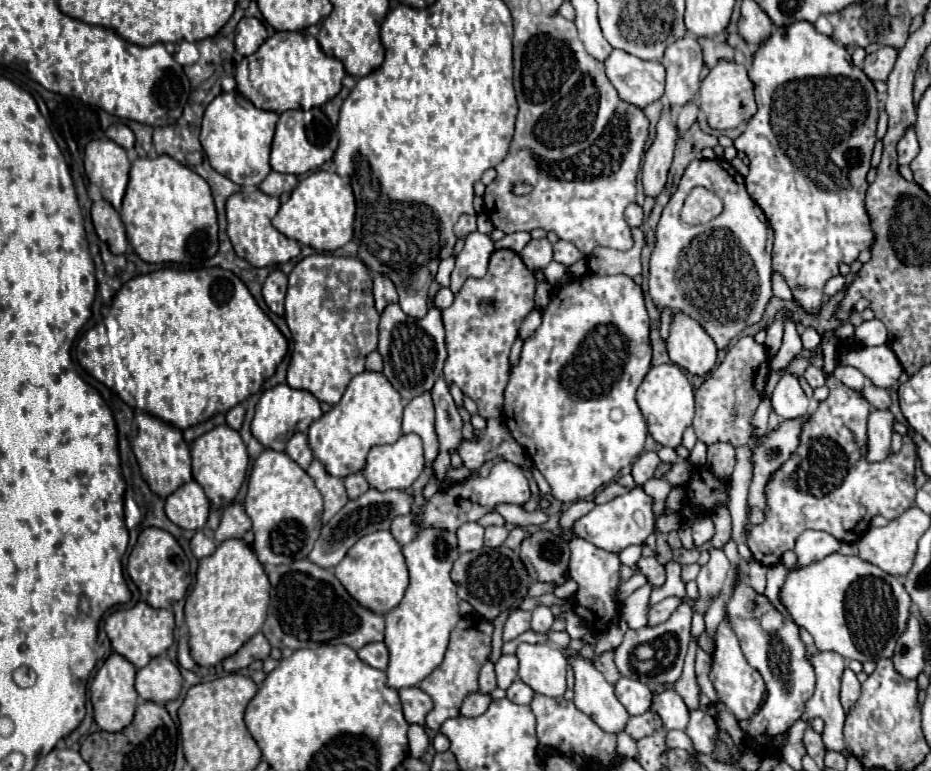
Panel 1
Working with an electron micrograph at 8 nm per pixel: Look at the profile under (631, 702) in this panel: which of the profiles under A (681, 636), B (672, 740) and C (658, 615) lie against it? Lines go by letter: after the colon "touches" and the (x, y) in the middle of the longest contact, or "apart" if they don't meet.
A: touches (638, 681)
B: apart
C: apart

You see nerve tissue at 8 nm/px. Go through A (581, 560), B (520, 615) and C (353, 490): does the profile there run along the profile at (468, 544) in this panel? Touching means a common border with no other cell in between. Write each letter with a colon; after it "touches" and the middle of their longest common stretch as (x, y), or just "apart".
A: apart
B: apart
C: apart

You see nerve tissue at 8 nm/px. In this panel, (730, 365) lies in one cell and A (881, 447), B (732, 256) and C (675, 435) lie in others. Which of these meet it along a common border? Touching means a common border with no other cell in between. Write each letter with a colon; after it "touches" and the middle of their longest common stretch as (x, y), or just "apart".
A: apart
B: touches (732, 342)
C: touches (695, 408)

